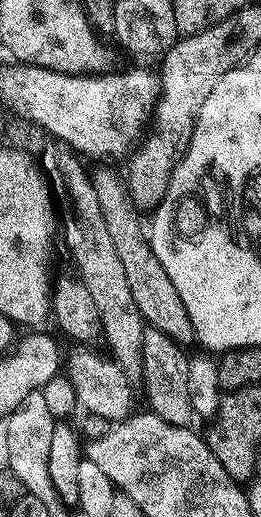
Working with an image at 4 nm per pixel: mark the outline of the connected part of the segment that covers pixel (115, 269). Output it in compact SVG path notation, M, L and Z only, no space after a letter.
M57 141L55 147L55 158L65 183L66 205L70 210L63 218L62 241L72 248L72 257L76 260L75 272L80 280L86 283L90 296L98 306L102 341L108 344L107 352L111 359L120 365L125 373L139 374L142 367L142 335L146 328L145 319L139 313L138 306L130 293L129 280L126 279L125 268L118 259L117 248L114 247L109 230L106 228L106 220L103 219L94 183L89 170L84 170L85 162L64 141Z

